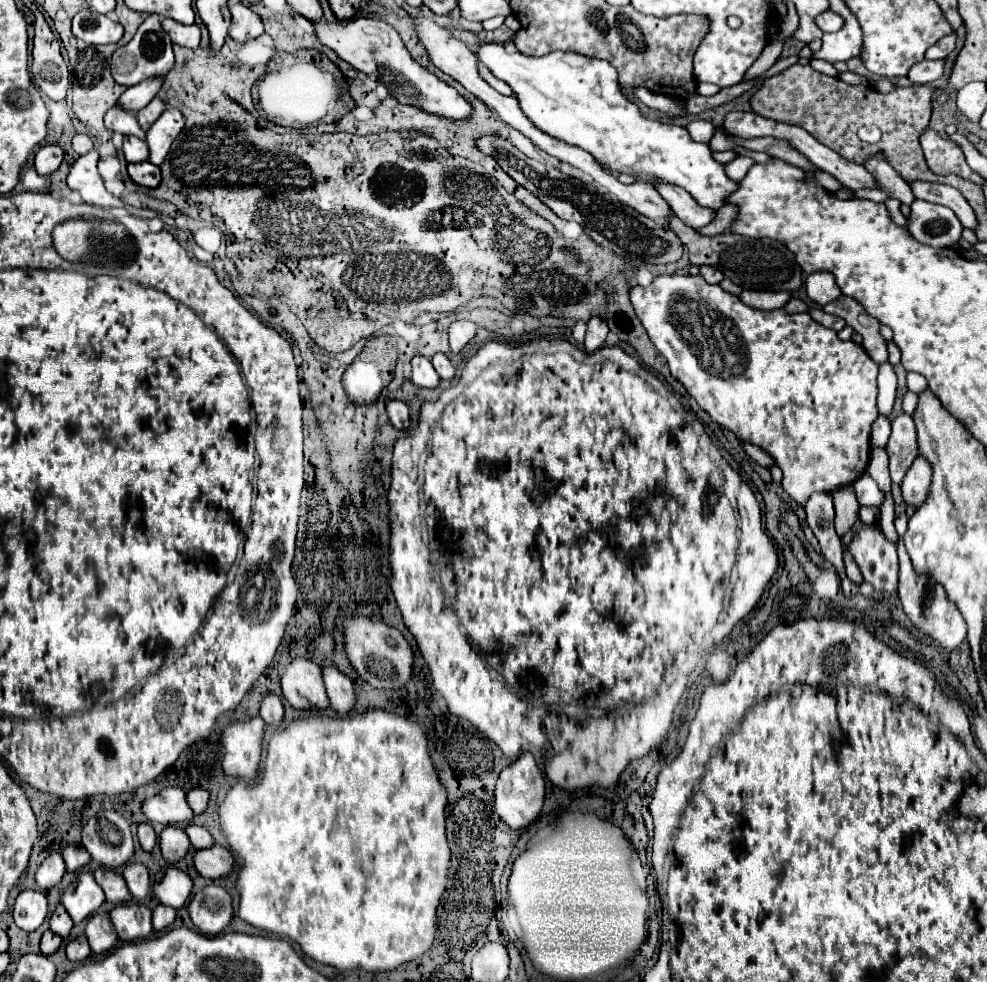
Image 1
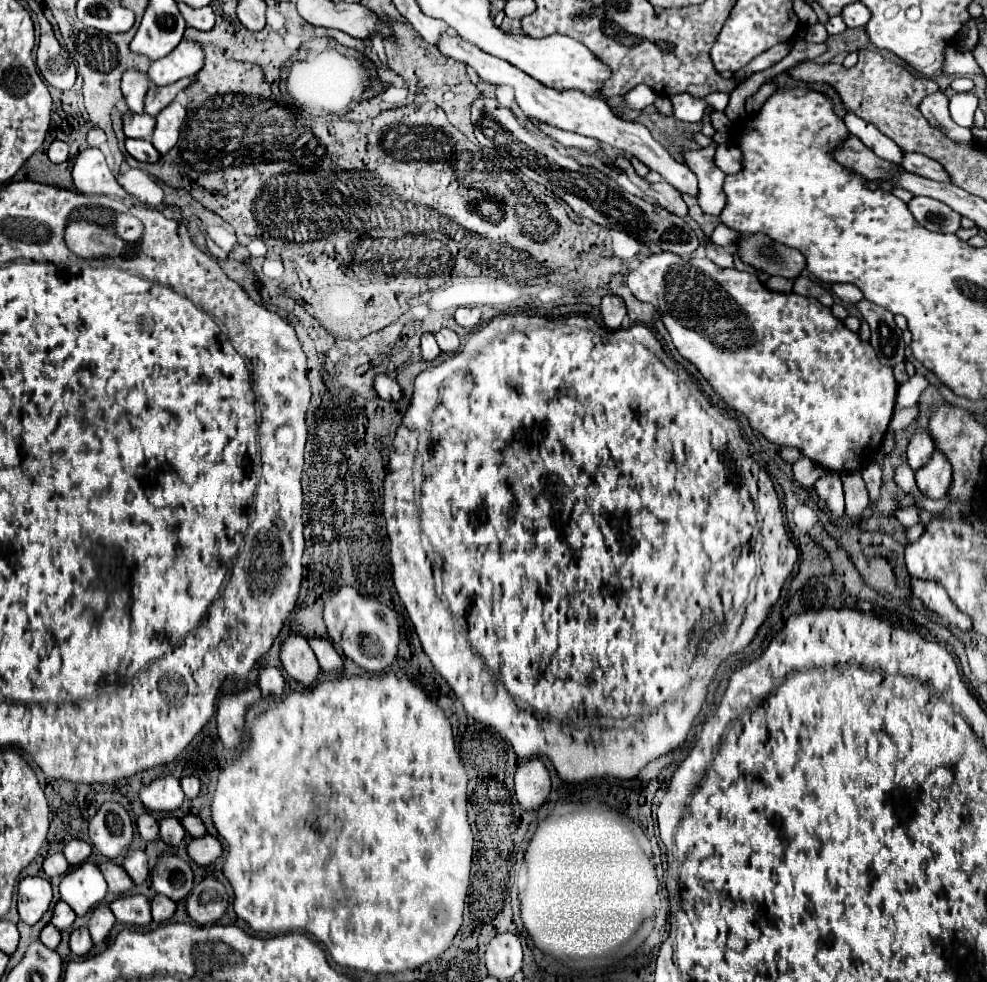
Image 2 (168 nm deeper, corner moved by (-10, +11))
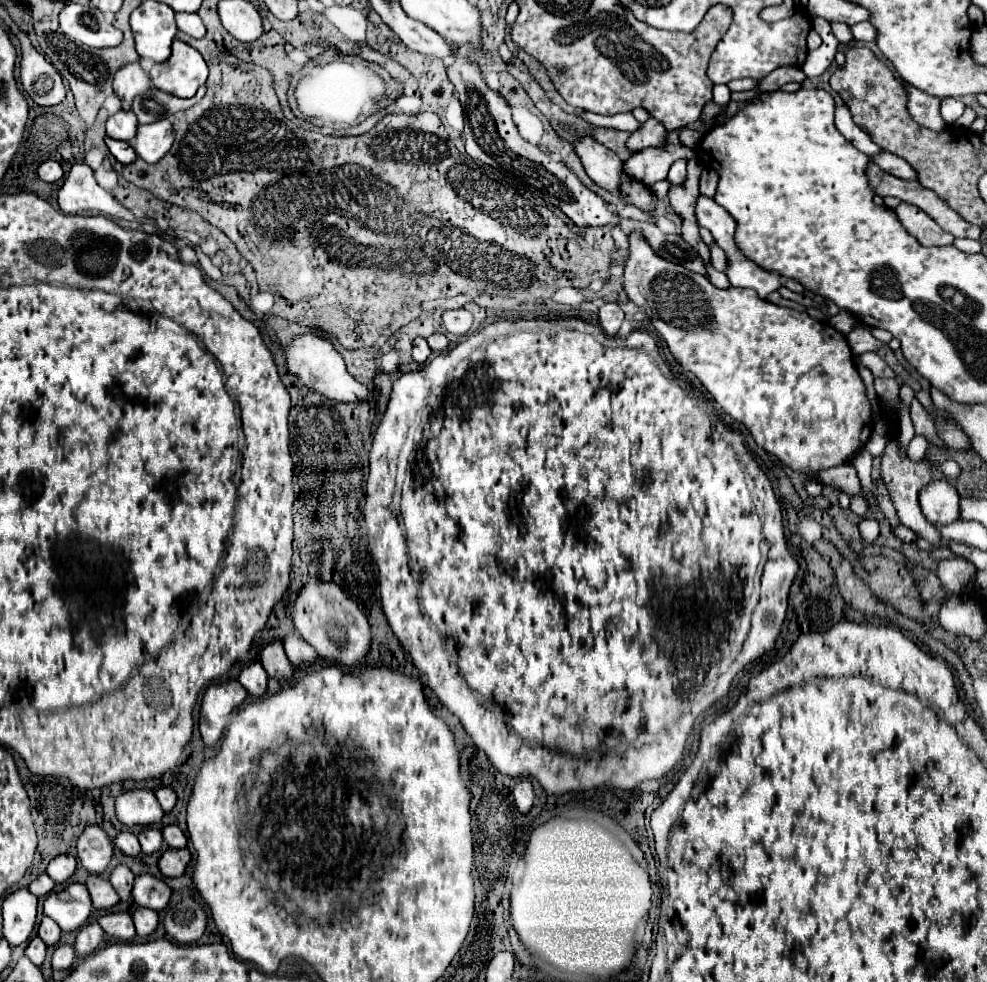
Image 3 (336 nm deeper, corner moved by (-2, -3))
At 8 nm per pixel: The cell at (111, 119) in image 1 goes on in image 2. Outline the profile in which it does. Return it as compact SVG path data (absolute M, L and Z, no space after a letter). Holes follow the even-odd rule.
M126 70L126 74L122 74L122 94L126 98L126 104L132 112L144 112L144 96L148 90L148 76L140 70Z

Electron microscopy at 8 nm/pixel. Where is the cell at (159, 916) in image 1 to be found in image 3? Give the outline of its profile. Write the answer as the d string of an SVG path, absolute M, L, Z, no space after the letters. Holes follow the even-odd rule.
M138 908L138 910L132 914L132 918L134 918L136 934L138 934L140 938L150 936L150 934L156 930L156 926L158 926L158 912L154 912L154 910L150 910L150 908Z

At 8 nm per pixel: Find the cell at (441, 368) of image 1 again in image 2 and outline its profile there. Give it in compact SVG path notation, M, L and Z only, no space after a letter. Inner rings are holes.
M442 328L436 332L436 340L438 340L438 346L442 352L448 352L448 354L454 354L460 346L460 338L454 330L450 328Z

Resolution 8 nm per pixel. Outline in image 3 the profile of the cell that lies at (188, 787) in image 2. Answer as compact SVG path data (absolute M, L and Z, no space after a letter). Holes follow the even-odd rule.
M168 786L158 788L158 790L156 790L156 796L158 796L158 802L162 804L162 808L164 808L166 812L170 812L170 810L176 806L178 796L176 796L176 792L174 792L172 788L168 788Z

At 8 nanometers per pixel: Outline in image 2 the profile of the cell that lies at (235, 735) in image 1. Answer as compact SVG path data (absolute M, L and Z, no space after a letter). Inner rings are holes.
M256 684L236 692L224 694L218 700L216 722L218 722L218 736L226 748L236 748L242 742L242 728L244 728L244 714L246 708L260 700L260 690Z

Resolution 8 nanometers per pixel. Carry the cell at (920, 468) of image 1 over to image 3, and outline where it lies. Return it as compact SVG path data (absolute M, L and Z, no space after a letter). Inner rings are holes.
M946 478L932 480L926 488L922 488L920 506L926 520L932 524L950 524L958 520L960 514L958 492Z

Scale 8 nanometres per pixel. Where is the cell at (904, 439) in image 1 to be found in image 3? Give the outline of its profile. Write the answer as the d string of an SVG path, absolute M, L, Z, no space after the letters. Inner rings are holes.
M914 436L912 442L910 442L910 446L908 446L908 458L910 458L912 462L920 462L920 460L924 458L924 454L926 454L926 446L928 446L926 438Z

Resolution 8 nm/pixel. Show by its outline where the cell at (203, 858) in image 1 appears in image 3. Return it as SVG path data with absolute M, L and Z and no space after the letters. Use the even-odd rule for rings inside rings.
M168 848L158 866L160 866L160 872L168 878L178 878L186 872L186 866L190 864L192 856L190 856L190 850L188 848L180 848L180 850L174 850L174 848Z

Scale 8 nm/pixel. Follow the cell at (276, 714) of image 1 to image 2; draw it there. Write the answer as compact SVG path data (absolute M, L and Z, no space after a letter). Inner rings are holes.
M264 666L258 670L258 686L266 698L280 698L284 694L284 678L276 666Z

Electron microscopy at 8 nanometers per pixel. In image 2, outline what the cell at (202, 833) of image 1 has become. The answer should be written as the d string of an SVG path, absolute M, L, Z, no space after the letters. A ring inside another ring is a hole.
M186 814L186 816L182 816L180 818L180 822L182 822L182 826L184 826L184 830L190 834L190 836L204 836L206 834L206 830L204 830L204 824L202 824L202 820L198 818L198 816L192 816L192 814Z

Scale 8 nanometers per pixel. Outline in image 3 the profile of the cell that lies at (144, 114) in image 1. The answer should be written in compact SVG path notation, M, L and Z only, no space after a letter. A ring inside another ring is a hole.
M200 86L196 96L188 98L188 100L182 100L182 98L170 96L170 94L162 92L162 90L150 88L142 96L134 98L132 112L136 114L140 124L152 124L156 120L162 120L162 118L174 114L174 112L180 112L180 110L186 110L186 108L194 106L196 102L200 102L204 98L204 92L206 92L206 88Z

